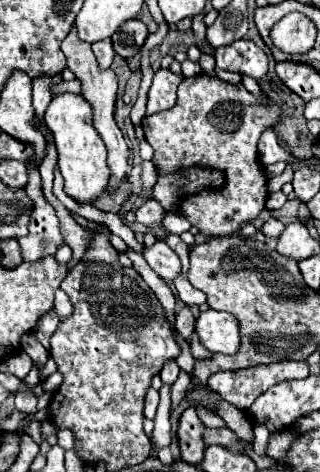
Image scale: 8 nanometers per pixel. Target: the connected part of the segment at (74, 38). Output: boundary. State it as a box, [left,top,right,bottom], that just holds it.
[61,26,129,190]

